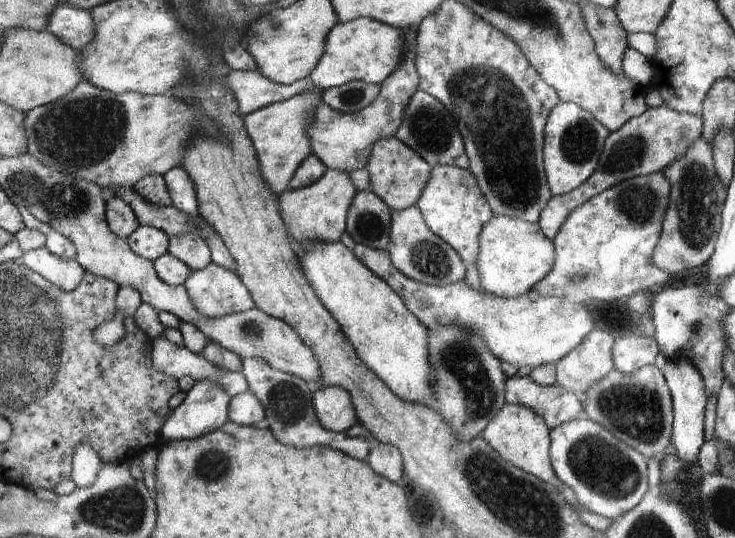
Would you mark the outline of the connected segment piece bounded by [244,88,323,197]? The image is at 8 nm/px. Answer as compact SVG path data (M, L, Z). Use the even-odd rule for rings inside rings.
M308 90L304 94L298 94L290 100L276 102L260 108L252 114L244 115L245 127L252 138L254 148L257 151L257 159L260 161L261 173L265 177L270 190L279 197L289 188L293 176L298 167L305 162L312 152L312 141L309 137L309 126L316 118L318 104L322 103L322 90Z

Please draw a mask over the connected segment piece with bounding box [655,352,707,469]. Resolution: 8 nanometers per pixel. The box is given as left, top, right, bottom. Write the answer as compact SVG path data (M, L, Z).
M658 352L655 365L661 369L665 380L668 382L670 395L673 400L672 408L672 429L673 440L672 446L677 449L676 456L680 458L681 464L688 469L696 460L698 452L704 446L705 437L705 406L707 403L706 390L704 390L704 380L700 376L698 370L694 370L694 366L678 356L678 358L668 358L662 352Z

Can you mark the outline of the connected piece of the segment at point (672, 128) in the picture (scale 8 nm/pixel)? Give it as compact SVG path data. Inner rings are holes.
M661 105L650 107L644 115L629 120L626 128L618 129L618 132L610 132L594 174L572 192L562 196L552 196L548 206L541 212L538 224L544 230L545 236L551 241L556 238L568 214L577 206L588 202L593 196L600 195L602 191L616 187L618 183L629 178L664 172L670 164L686 154L692 144L700 138L702 130L704 130L704 120L701 116L676 112L674 109Z

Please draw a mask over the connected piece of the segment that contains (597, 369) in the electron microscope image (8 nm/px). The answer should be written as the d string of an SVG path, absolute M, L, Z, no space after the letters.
M594 328L584 342L555 364L557 385L582 397L616 368L613 364L615 342L609 330Z

